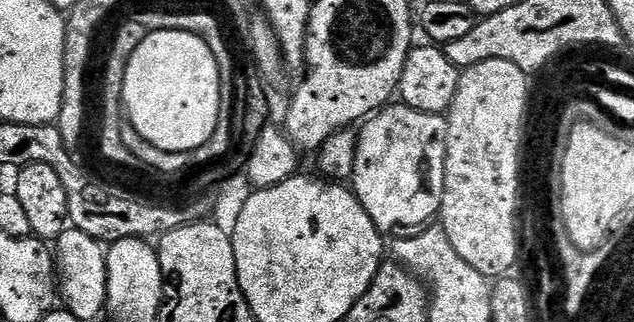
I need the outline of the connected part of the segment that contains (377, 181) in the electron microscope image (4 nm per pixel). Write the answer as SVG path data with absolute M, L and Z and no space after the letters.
M404 105L393 106L382 107L360 128L351 176L353 194L382 233L401 233L404 227L421 229L436 220L445 184L448 118L419 113Z

